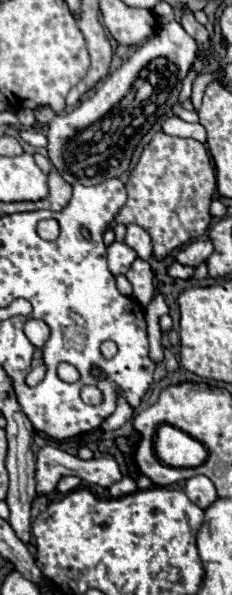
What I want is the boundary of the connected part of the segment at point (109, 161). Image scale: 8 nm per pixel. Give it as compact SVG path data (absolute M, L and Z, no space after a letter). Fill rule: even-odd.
M177 20L163 24L153 36L149 36L113 74L109 74L97 92L83 100L75 110L67 116L53 116L49 122L49 160L61 172L61 176L69 184L101 184L107 178L119 178L129 170L131 156L141 142L141 138L151 130L151 126L165 114L169 114L169 106L173 106L181 92L181 82L187 76L193 58L197 54L197 42L189 36ZM147 68L147 82L155 88L155 92L143 100L135 102L137 94L129 94L133 84L139 80L141 70Z

